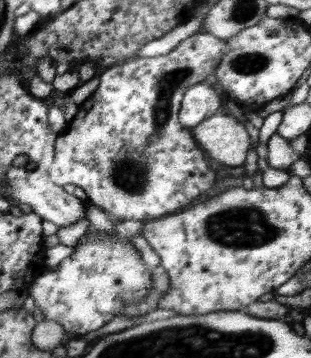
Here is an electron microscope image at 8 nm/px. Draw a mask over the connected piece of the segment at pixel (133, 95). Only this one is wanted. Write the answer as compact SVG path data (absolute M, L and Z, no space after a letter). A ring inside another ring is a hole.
M197 33L181 41L177 47L165 55L142 58L135 57L122 64L115 63L113 66L107 68L105 72L99 76L99 86L91 95L89 101L78 105L75 117L67 123L67 129L57 134L54 145L53 163L47 167L50 181L59 186L75 184L85 191L87 197L86 202L100 207L103 211L106 211L113 220L117 218L119 220L133 219L142 222L155 220L157 217L163 217L163 215L167 216L171 211L177 211L179 207L187 205L193 197L197 197L197 195L201 195L203 191L207 191L207 189L213 185L213 181L215 181L215 171L209 169L211 162L205 159L207 153L194 139L193 134L189 133L184 125L181 125L178 119L178 113L186 88L203 82L207 75L215 73L215 66L219 63L219 60L223 58L223 52L225 52L223 41L209 33Z

